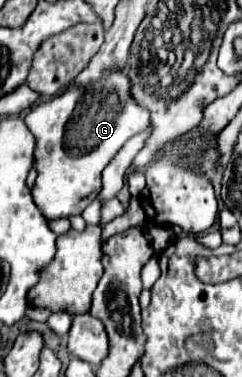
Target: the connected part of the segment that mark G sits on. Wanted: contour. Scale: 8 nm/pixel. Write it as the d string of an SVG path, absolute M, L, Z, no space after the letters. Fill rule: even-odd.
M110 69L94 83L86 83L86 85L72 83L54 99L38 103L28 111L24 123L36 139L34 169L38 171L38 177L32 189L32 197L34 202L39 201L36 206L44 217L56 219L56 217L80 215L84 211L82 203L90 203L98 197L102 189L104 167L112 161L112 157L130 137L146 131L150 117L148 111L140 107L140 103L136 103L134 95L130 95L130 79L126 75L126 69Z

